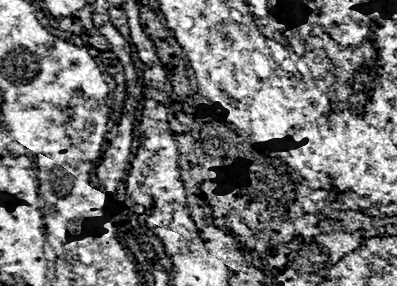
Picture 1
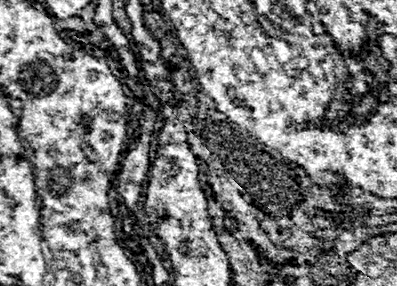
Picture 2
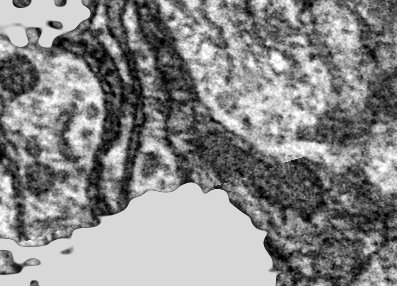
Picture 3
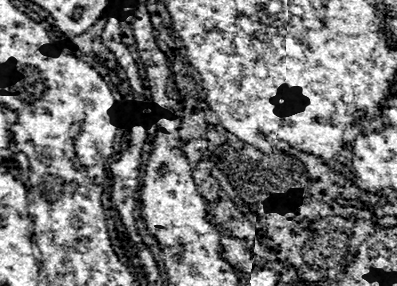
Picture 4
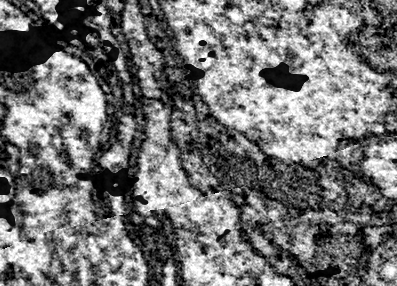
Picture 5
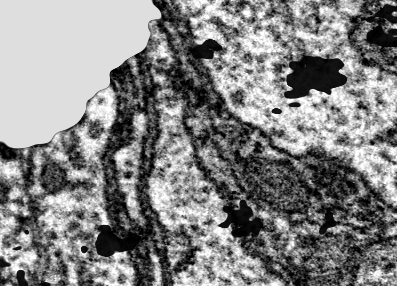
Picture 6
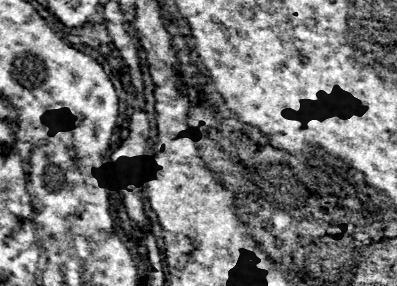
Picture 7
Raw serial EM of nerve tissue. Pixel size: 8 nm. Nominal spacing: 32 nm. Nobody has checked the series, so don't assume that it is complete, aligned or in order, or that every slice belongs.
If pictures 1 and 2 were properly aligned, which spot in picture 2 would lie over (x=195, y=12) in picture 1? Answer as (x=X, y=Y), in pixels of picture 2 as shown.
(x=197, y=11)

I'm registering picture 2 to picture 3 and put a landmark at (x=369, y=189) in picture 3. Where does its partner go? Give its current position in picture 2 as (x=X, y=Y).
(x=349, y=186)

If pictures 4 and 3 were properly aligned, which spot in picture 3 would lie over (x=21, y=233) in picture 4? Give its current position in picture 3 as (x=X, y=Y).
(x=10, y=224)

